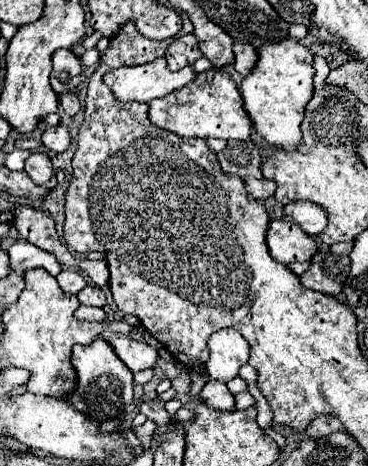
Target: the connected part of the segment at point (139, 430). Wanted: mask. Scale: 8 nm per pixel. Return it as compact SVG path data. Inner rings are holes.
M145 421L143 425L139 425L139 427L135 427L135 433L139 435L139 439L141 439L141 443L143 443L143 449L149 449L149 443L151 443L151 435L155 433L155 423L153 421Z

